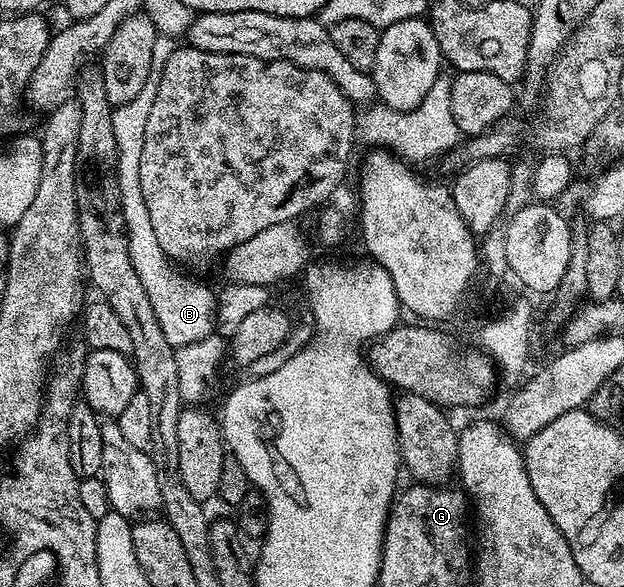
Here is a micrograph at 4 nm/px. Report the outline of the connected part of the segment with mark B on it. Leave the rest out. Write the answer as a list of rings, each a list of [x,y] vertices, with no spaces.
[[[153,70],[149,78],[145,78],[144,88],[130,102],[114,105],[112,114],[114,137],[117,142],[116,172],[119,175],[123,212],[127,223],[128,254],[132,258],[133,269],[141,278],[141,285],[148,291],[149,301],[161,330],[165,332],[166,338],[175,349],[189,346],[189,342],[201,342],[201,338],[214,332],[229,340],[235,336],[245,317],[256,310],[268,307],[270,289],[264,284],[228,283],[217,298],[215,310],[214,294],[203,284],[182,280],[175,273],[176,265],[157,242],[156,231],[153,230],[152,219],[149,218],[148,207],[142,196],[140,165],[141,146],[145,143],[145,126],[149,123],[153,98],[157,98],[158,85],[159,73]]]

